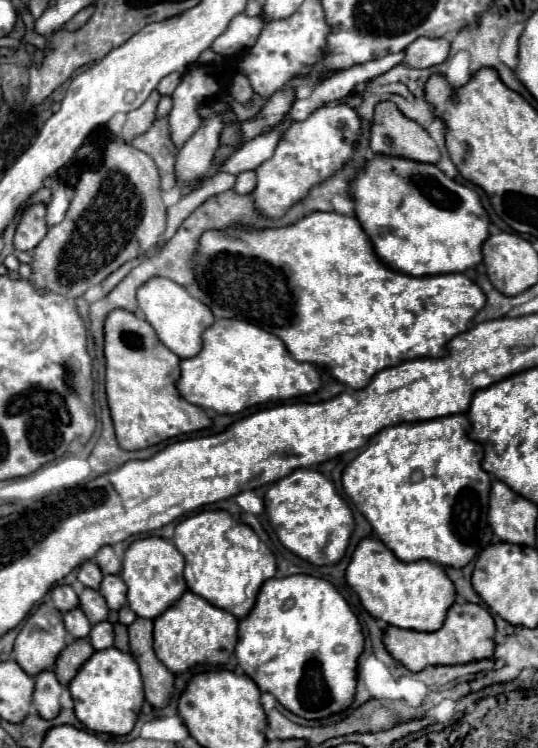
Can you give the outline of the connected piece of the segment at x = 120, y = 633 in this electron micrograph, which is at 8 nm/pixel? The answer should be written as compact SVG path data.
M115 624L115 648L119 648L121 652L129 652L129 644L127 644L127 626L123 624Z

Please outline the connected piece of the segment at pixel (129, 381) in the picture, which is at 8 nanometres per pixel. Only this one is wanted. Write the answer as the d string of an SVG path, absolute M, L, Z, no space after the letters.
M121 308L111 310L105 320L103 340L105 340L103 354L105 354L107 404L111 410L119 446L123 450L141 450L141 448L159 444L167 438L175 438L179 434L189 434L189 432L197 432L197 430L211 426L211 418L205 414L203 408L189 404L187 400L183 400L179 396L179 392L175 388L175 380L179 378L179 360L181 358L159 342L157 334L149 322L145 322L137 314L121 310Z

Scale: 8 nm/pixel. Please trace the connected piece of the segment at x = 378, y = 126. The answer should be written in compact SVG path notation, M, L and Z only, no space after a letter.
M383 100L375 106L369 146L375 154L391 154L391 156L401 156L401 158L411 158L417 162L429 162L429 164L437 164L439 156L441 156L435 140L427 134L427 130L423 126L419 126L415 120L407 118L397 108L397 104L389 102L389 100Z

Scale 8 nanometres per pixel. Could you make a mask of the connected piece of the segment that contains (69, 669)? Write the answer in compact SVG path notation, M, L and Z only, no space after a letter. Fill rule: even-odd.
M87 638L83 640L73 640L55 660L55 676L61 684L69 684L75 676L75 672L81 668L81 664L93 654L91 642Z

